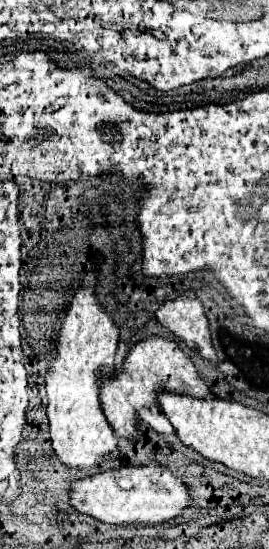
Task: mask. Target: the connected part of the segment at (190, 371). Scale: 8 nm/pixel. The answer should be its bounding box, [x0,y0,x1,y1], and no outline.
[101,336,213,442]

